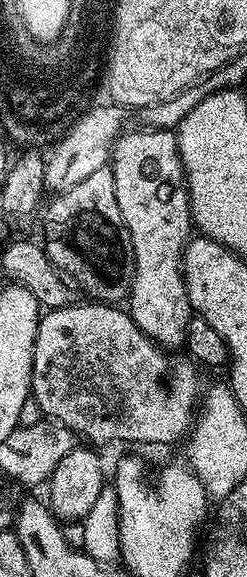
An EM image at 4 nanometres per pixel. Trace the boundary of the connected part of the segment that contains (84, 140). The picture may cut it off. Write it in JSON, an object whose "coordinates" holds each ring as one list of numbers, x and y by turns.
{"coordinates":[[112,102,81,112,69,124,74,123,66,130,65,137,54,146,53,153,48,153,45,162,46,185,52,191,54,188,54,193,60,194,71,190,71,186,79,186,79,182,83,182,83,178,89,177,90,174,95,174,95,170,106,167,113,154,113,144,126,127,125,115,126,109]]}

